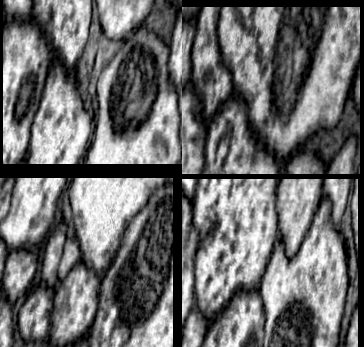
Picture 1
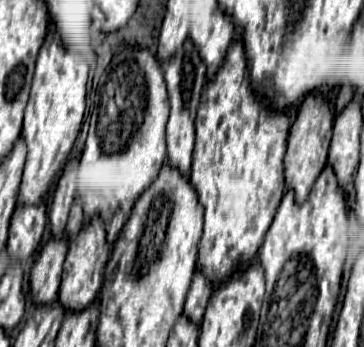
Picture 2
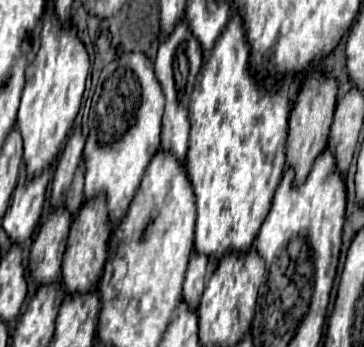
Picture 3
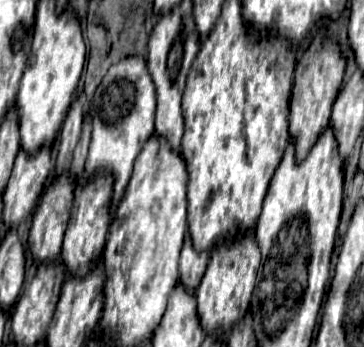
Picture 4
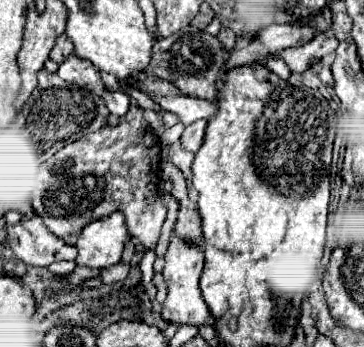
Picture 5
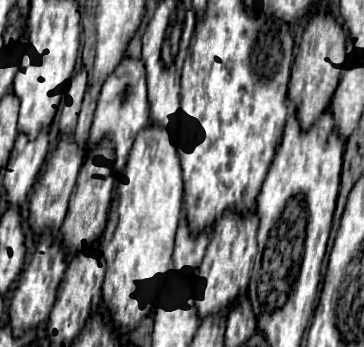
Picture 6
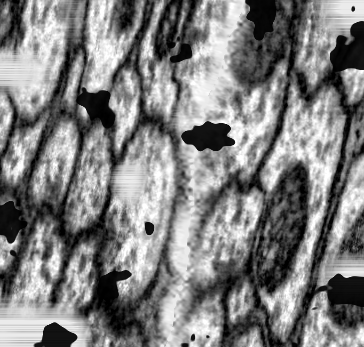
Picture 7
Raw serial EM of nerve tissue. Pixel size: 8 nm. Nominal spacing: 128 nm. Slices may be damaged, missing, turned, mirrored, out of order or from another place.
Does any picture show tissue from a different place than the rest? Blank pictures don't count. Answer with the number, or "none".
5

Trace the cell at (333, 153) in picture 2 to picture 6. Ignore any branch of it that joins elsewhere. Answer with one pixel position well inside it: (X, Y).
(359, 84)

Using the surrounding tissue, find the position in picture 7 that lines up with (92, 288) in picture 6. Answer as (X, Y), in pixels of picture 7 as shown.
(90, 295)

